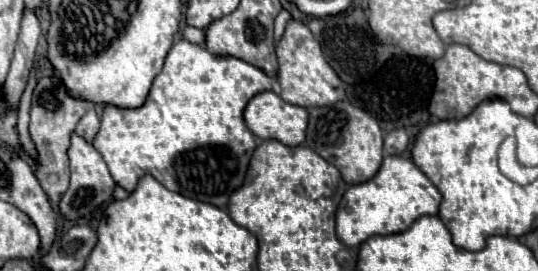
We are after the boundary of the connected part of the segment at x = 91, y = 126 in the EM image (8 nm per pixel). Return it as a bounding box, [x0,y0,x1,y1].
[75,109,99,141]

